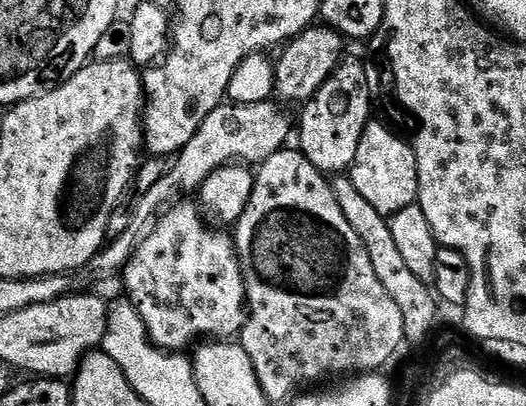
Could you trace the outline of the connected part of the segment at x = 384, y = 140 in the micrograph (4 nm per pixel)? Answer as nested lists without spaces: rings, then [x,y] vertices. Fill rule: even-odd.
[[[371,120],[361,137],[361,145],[357,145],[355,165],[349,172],[353,185],[357,185],[357,193],[373,205],[382,215],[390,217],[401,209],[405,209],[418,196],[419,170],[417,169],[414,146],[390,135],[386,127],[378,121]]]

